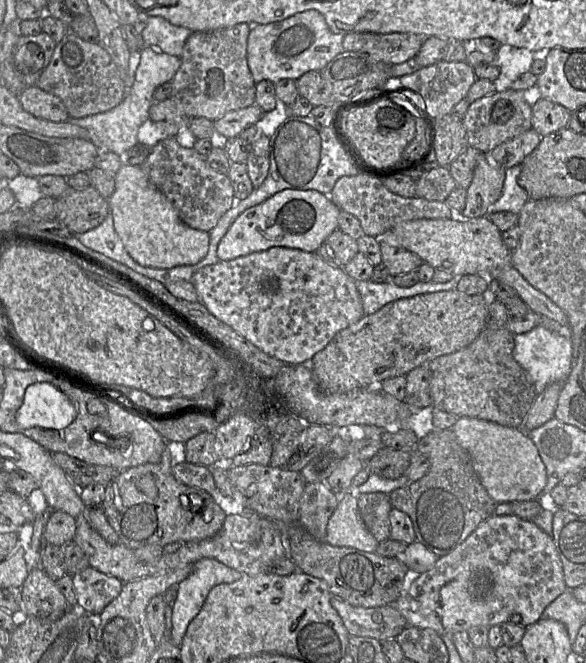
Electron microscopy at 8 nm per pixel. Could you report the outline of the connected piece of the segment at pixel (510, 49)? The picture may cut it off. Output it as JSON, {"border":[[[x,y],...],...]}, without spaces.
{"border":[[[502,44],[496,54],[500,75],[493,82],[497,85],[497,91],[509,89],[514,80],[530,70],[534,61],[532,50],[509,44]]]}

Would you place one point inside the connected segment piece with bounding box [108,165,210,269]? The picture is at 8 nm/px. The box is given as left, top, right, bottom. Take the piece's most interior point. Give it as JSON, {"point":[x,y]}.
{"point":[152,233]}

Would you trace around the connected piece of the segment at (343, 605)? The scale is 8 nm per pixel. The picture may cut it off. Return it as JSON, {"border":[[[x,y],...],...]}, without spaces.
{"border":[[[332,597],[330,603],[341,617],[350,636],[370,637],[382,642],[388,639],[395,639],[408,627],[405,617],[392,605],[364,608],[352,606],[336,597]]]}

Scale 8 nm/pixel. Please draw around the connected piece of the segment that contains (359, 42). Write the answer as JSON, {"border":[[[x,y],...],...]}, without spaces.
{"border":[[[350,32],[344,36],[342,46],[344,51],[364,52],[393,65],[415,57],[425,37],[401,32]]]}

